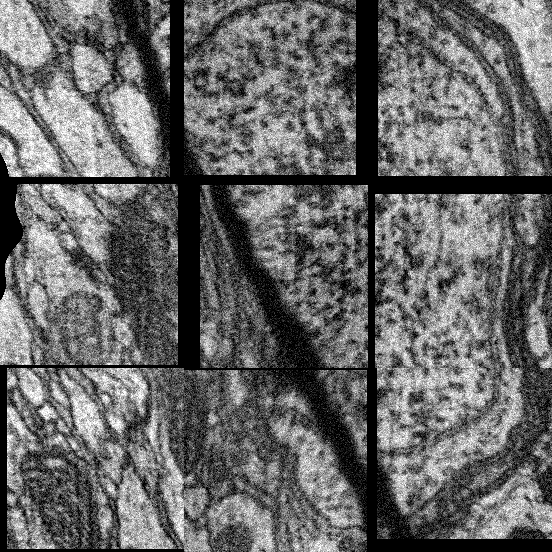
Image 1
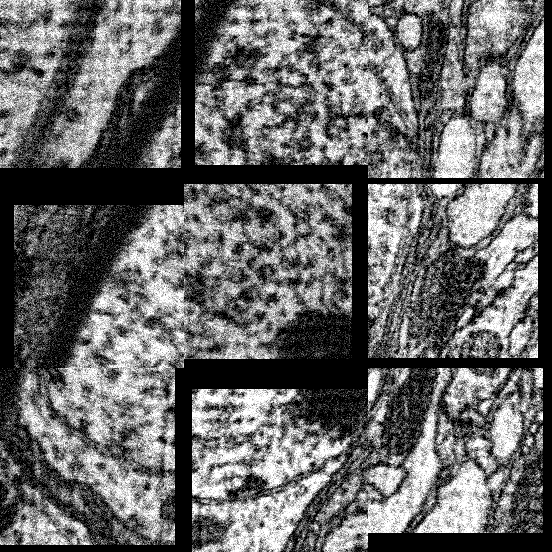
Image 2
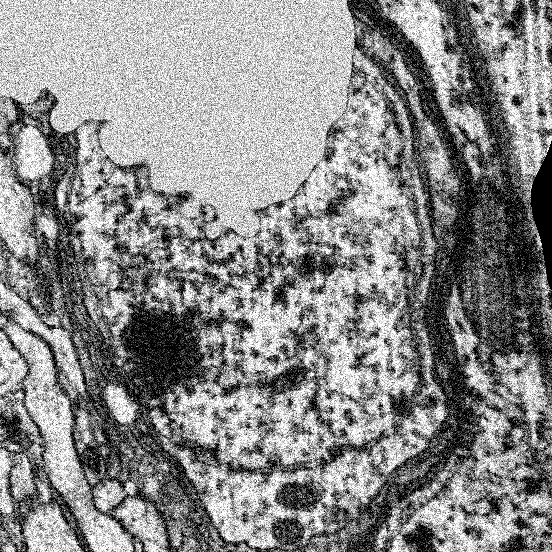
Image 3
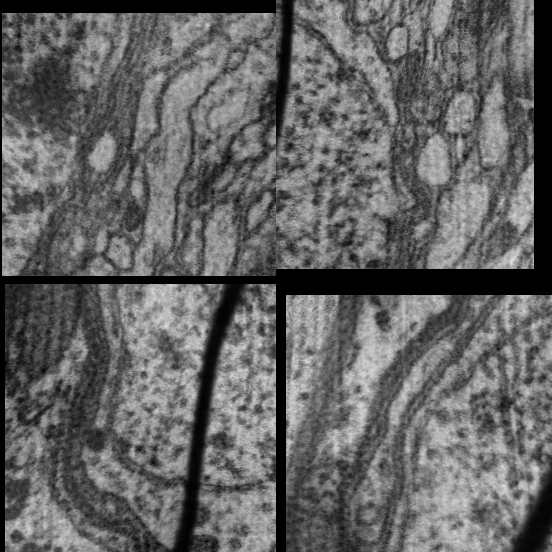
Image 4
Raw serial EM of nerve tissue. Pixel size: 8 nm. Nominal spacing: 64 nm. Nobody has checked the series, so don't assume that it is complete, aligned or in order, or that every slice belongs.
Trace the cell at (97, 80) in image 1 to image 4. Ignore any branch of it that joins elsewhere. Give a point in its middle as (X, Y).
(459, 118)

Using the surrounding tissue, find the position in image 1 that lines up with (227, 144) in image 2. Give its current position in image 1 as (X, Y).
(346, 153)

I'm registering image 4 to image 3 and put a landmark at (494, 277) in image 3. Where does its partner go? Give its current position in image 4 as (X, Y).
(43, 309)

